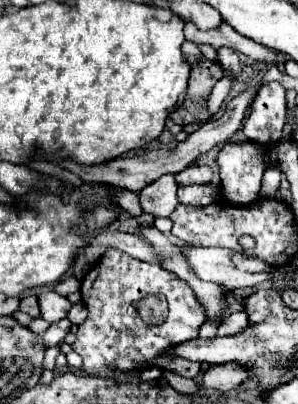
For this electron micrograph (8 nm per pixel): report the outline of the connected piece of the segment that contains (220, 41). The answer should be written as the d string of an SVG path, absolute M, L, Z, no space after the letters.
M185 23L185 37L187 41L193 41L193 43L207 43L215 49L219 47L231 47L251 59L257 59L257 61L263 61L263 63L277 63L279 61L279 53L237 33L233 27L229 27L227 23L221 23L221 27L217 29L209 29L209 31L199 31L193 23Z

